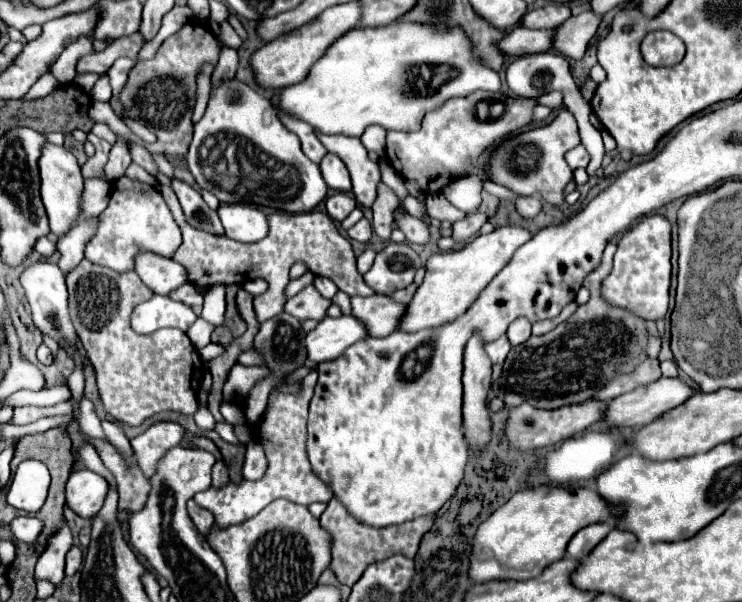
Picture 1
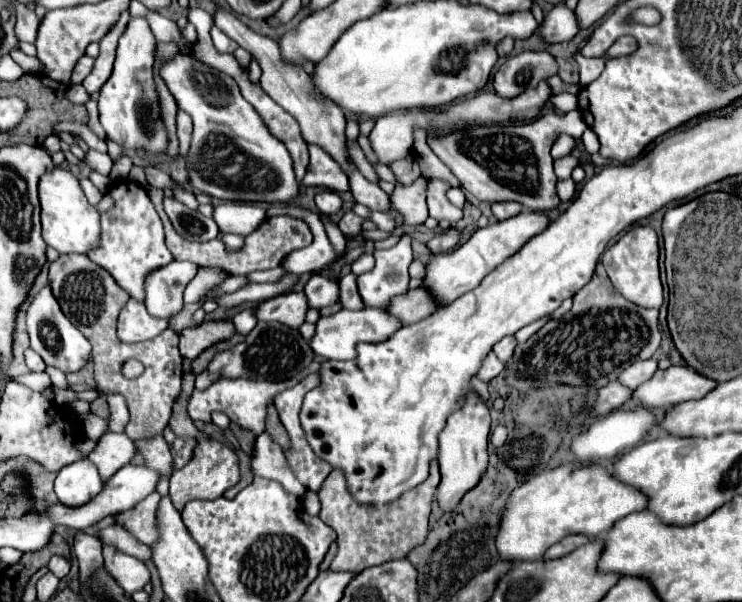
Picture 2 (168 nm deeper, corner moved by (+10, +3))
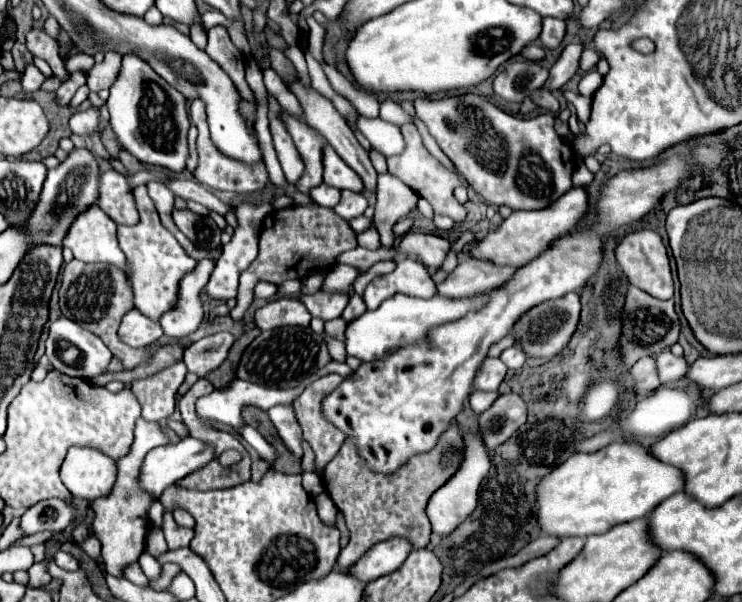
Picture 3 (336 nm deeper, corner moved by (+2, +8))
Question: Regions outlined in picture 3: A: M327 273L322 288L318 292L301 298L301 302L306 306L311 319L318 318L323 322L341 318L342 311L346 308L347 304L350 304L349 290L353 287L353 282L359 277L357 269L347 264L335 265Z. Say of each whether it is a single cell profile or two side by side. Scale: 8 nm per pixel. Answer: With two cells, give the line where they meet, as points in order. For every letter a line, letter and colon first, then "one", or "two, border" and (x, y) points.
A: two, border (320, 289), (329, 292), (339, 291), (348, 295)

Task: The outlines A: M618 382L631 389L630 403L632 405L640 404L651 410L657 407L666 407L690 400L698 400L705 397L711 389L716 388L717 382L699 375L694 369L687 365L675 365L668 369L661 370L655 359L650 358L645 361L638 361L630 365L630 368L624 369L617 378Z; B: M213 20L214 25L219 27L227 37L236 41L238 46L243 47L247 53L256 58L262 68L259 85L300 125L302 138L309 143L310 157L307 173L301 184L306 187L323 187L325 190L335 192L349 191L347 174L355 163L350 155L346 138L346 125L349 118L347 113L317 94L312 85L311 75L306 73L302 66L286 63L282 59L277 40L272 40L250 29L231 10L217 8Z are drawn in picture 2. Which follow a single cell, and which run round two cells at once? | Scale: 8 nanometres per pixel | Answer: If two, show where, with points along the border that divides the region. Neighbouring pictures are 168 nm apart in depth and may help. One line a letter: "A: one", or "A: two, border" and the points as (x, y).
A: two, border (658, 367), (650, 378), (632, 390)
B: two, border (309, 144), (312, 143), (320, 146), (338, 163), (346, 174)

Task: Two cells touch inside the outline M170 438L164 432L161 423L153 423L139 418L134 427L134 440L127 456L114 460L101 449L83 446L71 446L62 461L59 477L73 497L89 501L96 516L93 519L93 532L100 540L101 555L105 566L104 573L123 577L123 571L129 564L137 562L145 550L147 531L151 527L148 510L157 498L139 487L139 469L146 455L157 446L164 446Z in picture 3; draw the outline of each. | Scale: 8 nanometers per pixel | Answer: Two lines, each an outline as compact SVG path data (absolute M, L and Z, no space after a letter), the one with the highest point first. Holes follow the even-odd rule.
M139 418L134 427L134 440L127 456L117 460L117 477L113 489L108 496L97 498L90 504L91 510L96 516L93 519L93 532L100 540L101 555L105 566L104 573L116 577L123 577L123 571L129 564L137 562L145 550L147 531L151 527L148 510L152 502L157 498L149 495L139 487L139 469L143 465L146 455L157 446L164 446L170 442L170 438L164 432L161 423L153 423L149 420Z
M71 446L62 461L59 477L73 497L92 501L110 494L117 477L117 461L101 449Z

